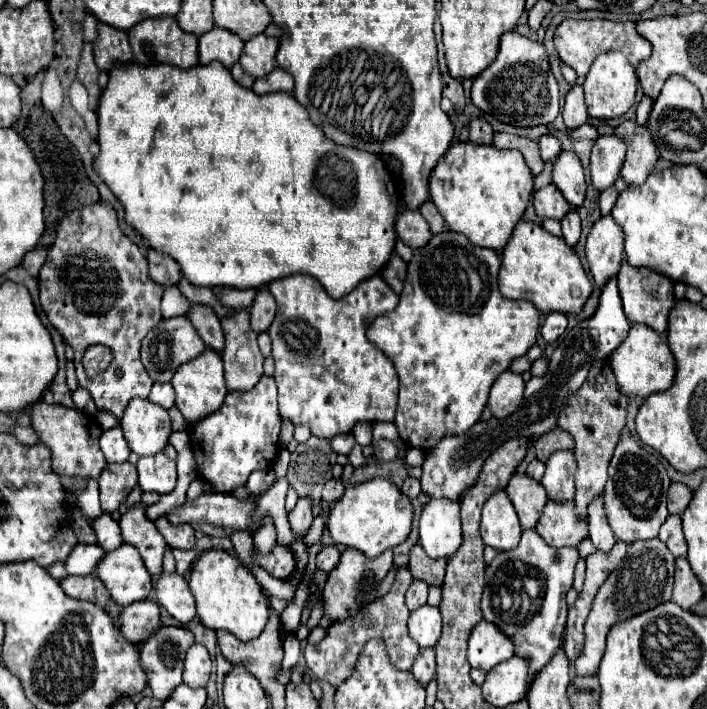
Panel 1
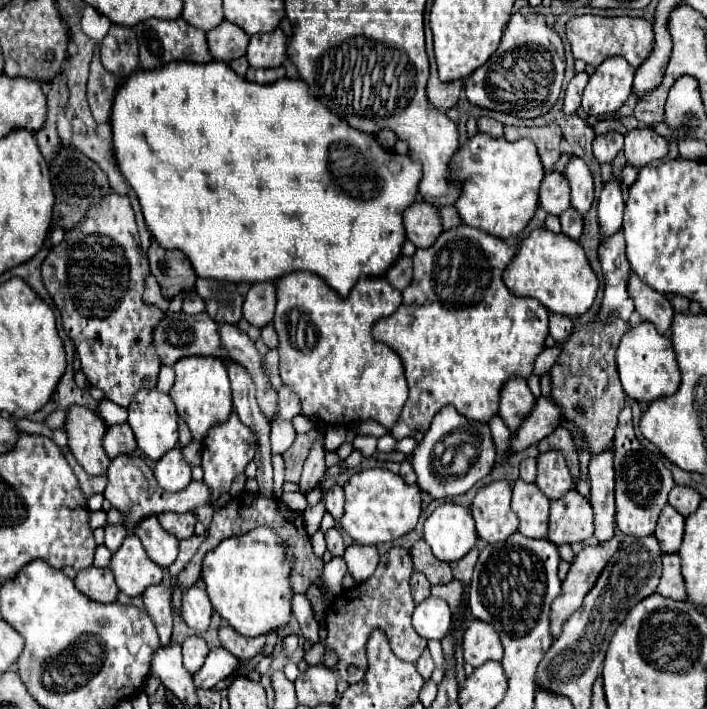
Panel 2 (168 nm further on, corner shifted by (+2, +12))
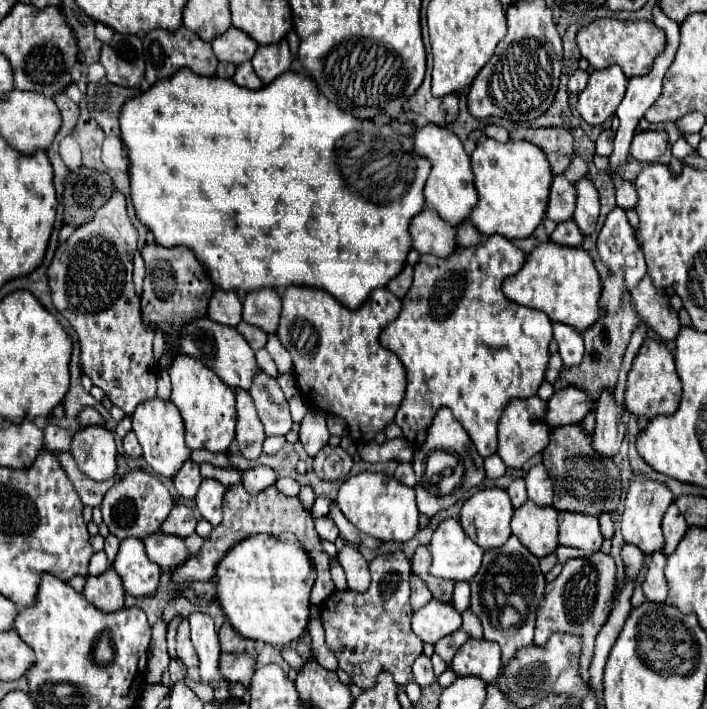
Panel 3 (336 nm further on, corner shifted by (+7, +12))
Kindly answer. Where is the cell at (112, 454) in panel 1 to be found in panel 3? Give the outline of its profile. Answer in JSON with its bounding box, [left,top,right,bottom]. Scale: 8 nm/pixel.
[123,432,143,458]

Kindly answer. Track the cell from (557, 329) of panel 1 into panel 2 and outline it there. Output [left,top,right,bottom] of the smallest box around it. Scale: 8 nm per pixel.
[550,314,574,342]

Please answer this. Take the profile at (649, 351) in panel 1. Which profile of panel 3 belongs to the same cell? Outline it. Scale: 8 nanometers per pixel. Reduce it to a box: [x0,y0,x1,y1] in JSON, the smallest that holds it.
[625,338,681,420]

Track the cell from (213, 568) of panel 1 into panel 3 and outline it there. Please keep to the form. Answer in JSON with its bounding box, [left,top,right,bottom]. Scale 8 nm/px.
[217,536,315,646]

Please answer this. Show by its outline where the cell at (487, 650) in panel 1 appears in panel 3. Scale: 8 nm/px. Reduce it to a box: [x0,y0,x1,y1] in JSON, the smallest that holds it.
[451,640,501,684]

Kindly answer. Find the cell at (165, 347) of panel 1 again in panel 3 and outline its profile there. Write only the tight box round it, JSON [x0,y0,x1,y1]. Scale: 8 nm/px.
[179,318,261,392]

